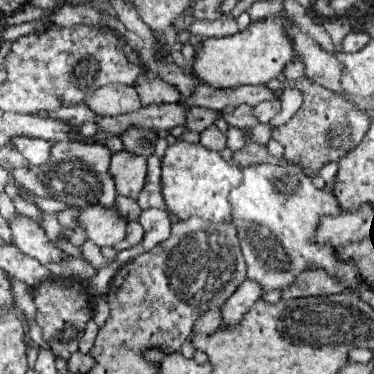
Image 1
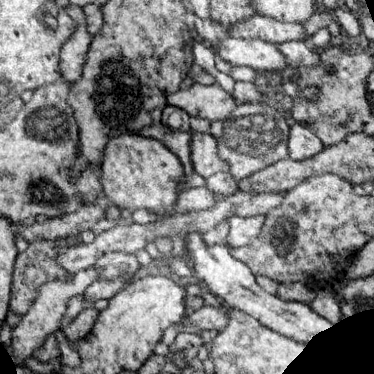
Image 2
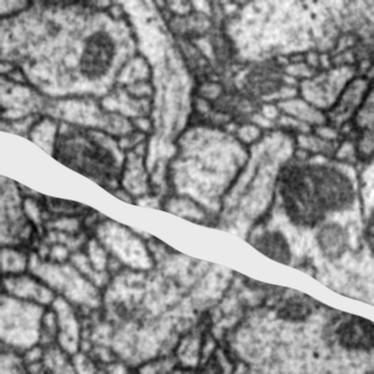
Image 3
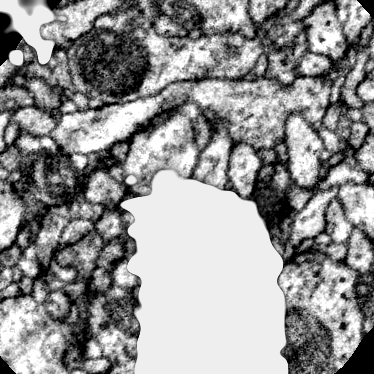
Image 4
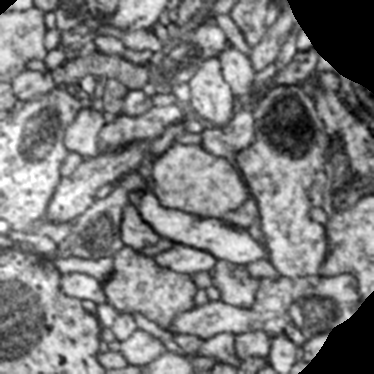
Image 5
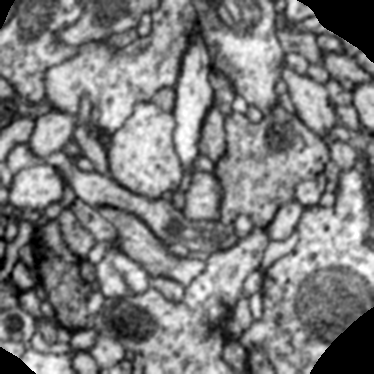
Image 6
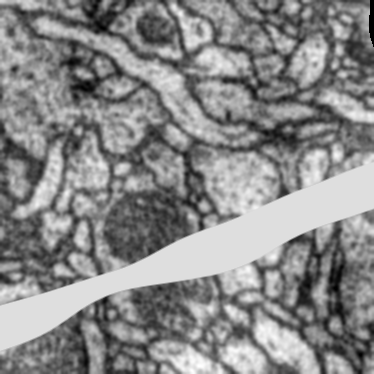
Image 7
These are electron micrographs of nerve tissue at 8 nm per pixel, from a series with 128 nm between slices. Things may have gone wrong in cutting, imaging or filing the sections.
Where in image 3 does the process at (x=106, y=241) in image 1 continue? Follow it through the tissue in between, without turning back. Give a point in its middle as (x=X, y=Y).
(x=132, y=253)

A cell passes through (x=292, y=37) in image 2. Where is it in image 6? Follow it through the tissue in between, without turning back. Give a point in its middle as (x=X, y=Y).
(x=265, y=161)

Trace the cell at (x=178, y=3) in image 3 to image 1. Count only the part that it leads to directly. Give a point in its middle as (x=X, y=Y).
(x=205, y=29)

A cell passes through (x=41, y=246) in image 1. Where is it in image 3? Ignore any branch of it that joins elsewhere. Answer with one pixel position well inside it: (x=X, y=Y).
(x=62, y=277)

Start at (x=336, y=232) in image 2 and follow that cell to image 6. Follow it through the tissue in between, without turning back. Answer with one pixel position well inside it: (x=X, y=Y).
(x=182, y=342)

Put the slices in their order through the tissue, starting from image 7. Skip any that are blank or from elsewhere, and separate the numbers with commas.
7, 6, 5, 4, 3, 2, 1

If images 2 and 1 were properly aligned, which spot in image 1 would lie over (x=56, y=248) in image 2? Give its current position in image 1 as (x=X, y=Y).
(x=312, y=144)

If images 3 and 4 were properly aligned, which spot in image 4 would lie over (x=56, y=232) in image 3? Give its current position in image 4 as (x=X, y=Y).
(x=285, y=247)

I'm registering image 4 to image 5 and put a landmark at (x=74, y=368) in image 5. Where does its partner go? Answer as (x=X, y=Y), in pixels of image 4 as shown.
(x=345, y=273)

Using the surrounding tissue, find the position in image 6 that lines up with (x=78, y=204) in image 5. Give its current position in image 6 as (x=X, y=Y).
(x=203, y=267)

